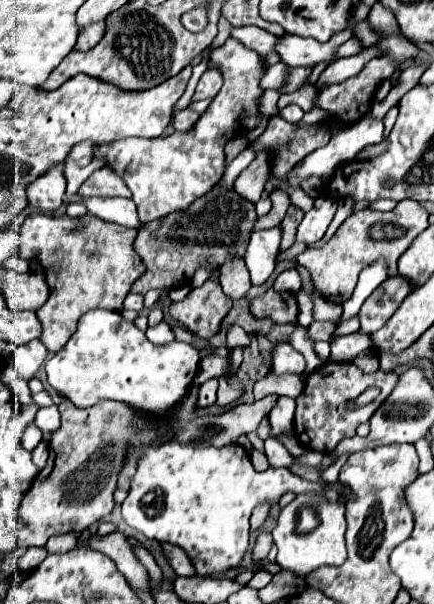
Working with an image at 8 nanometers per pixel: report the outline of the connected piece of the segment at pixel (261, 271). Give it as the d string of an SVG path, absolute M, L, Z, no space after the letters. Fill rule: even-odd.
M265 229L251 235L247 253L245 253L245 265L251 275L251 285L263 285L269 275L275 269L275 255L279 251L281 241L281 229Z

